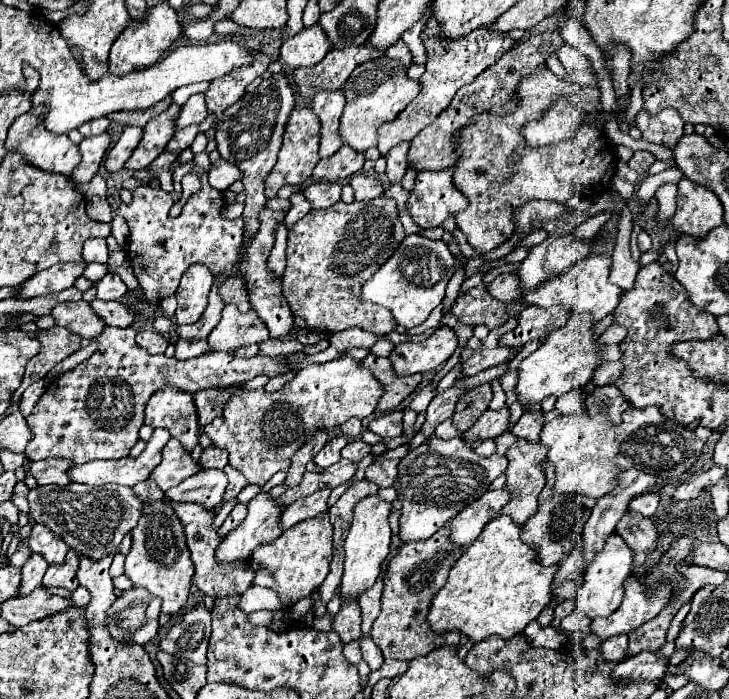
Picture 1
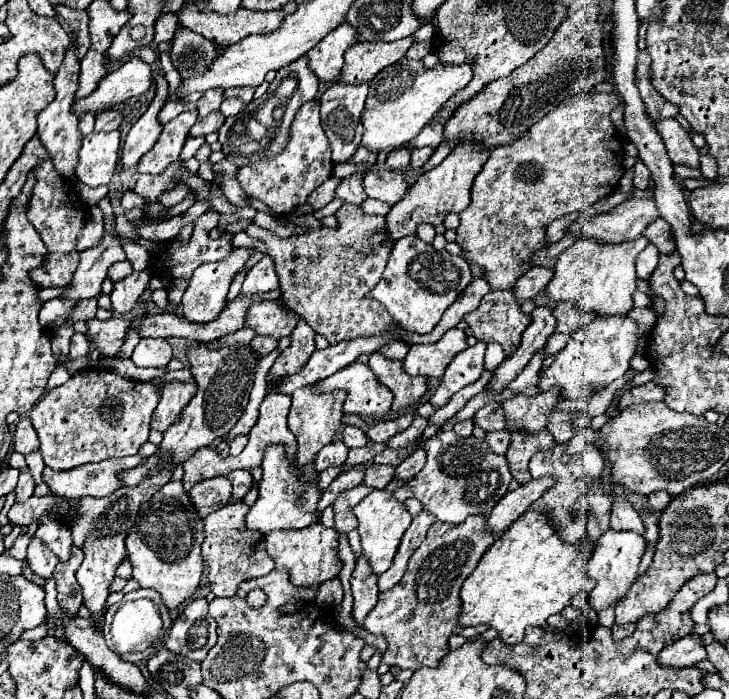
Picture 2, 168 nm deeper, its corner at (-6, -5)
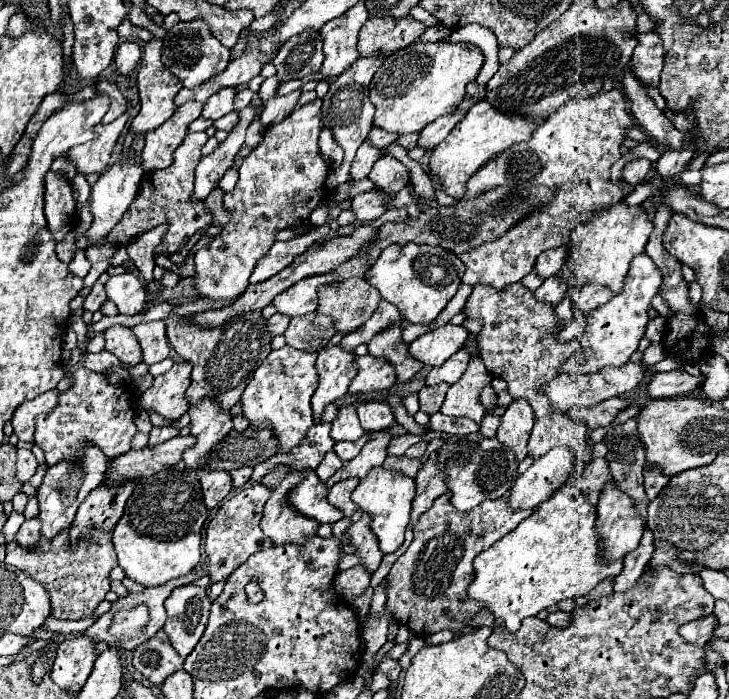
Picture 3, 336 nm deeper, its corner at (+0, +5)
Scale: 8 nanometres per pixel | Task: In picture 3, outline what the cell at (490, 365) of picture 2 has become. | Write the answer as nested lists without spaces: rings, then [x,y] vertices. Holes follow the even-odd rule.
[[[487,386],[487,388],[481,392],[479,400],[481,400],[481,404],[483,404],[483,408],[485,408],[487,414],[491,414],[491,410],[497,408],[497,394],[495,394],[495,390],[491,388],[491,386]]]

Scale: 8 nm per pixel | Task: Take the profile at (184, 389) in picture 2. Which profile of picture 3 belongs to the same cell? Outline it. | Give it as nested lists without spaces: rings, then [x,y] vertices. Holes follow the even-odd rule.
[[[177,362],[169,372],[157,376],[151,388],[141,394],[141,406],[155,410],[167,420],[181,418],[189,410],[185,392],[191,384],[191,368],[189,362]]]

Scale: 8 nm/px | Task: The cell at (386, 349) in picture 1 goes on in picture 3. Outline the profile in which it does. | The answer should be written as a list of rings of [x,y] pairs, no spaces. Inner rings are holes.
[[[427,322],[427,324],[407,324],[405,328],[403,328],[403,338],[405,338],[405,342],[407,344],[411,344],[415,338],[419,338],[421,334],[427,334],[429,332],[429,326],[431,322]]]

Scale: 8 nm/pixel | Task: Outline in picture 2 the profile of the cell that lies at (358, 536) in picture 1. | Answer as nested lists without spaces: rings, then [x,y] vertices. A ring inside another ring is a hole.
[[[373,490],[369,496],[365,496],[355,506],[353,512],[359,520],[357,530],[359,530],[359,536],[361,536],[363,554],[369,560],[371,572],[375,572],[379,576],[379,574],[383,574],[383,570],[387,570],[391,566],[391,558],[395,556],[395,546],[399,546],[399,538],[403,536],[403,530],[407,530],[407,526],[411,524],[413,516],[405,508],[405,504],[397,502],[395,496],[387,490]]]

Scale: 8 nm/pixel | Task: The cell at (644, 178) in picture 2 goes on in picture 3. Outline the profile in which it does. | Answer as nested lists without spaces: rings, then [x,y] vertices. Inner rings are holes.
[[[645,158],[633,160],[633,162],[629,162],[629,164],[623,168],[621,180],[627,182],[627,184],[631,184],[631,186],[637,186],[637,184],[645,178],[645,174],[647,174],[649,170],[651,170],[651,162],[649,162],[649,160],[645,160]]]

